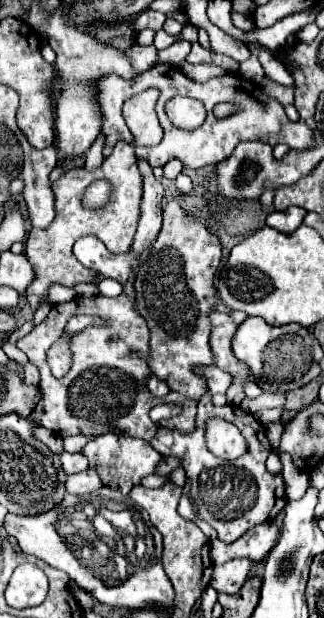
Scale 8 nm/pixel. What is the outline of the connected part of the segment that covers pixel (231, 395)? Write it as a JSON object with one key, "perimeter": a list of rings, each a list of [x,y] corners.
{"perimeter":[[[214,311],[210,317],[212,317],[210,343],[212,343],[212,353],[216,355],[216,365],[220,369],[232,373],[232,377],[234,377],[234,383],[232,383],[230,391],[226,393],[228,403],[240,405],[244,399],[244,383],[254,381],[254,379],[248,371],[248,365],[240,363],[240,359],[236,359],[232,355],[232,337],[234,337],[238,325],[232,321],[232,317],[228,313]]]}

